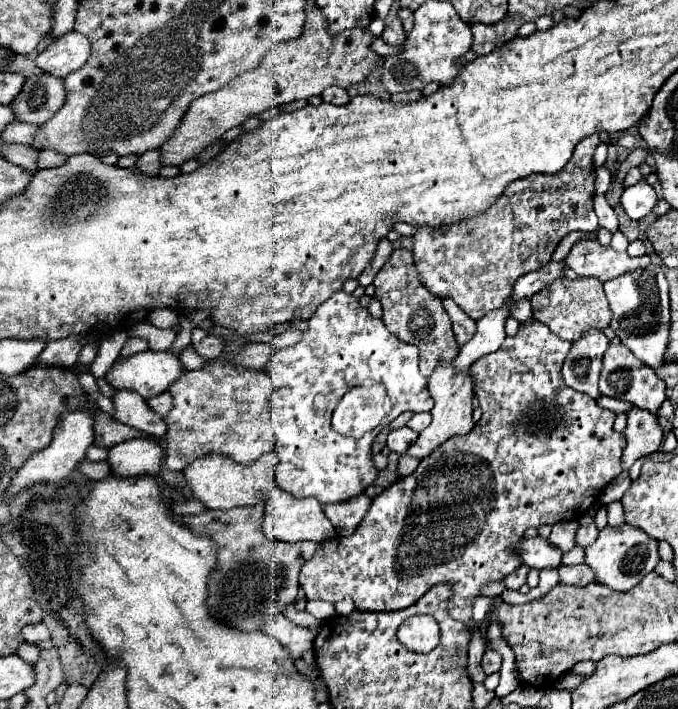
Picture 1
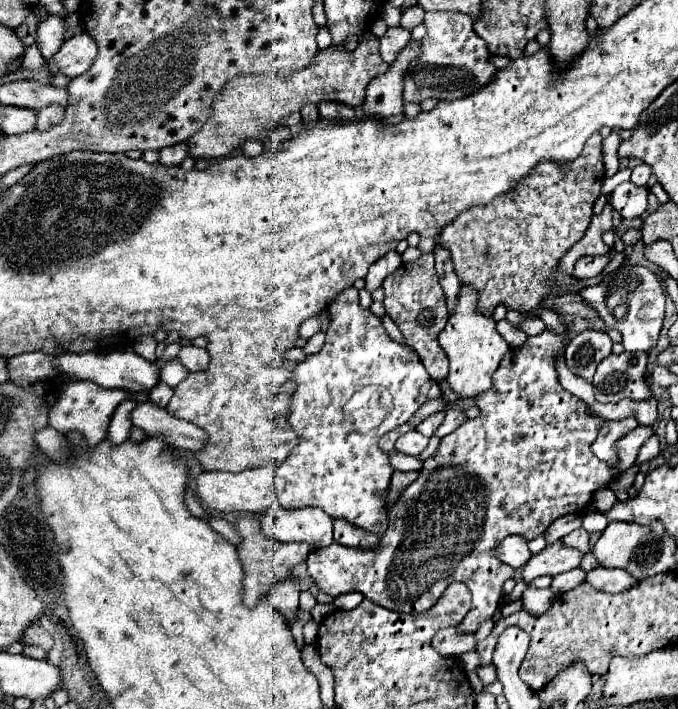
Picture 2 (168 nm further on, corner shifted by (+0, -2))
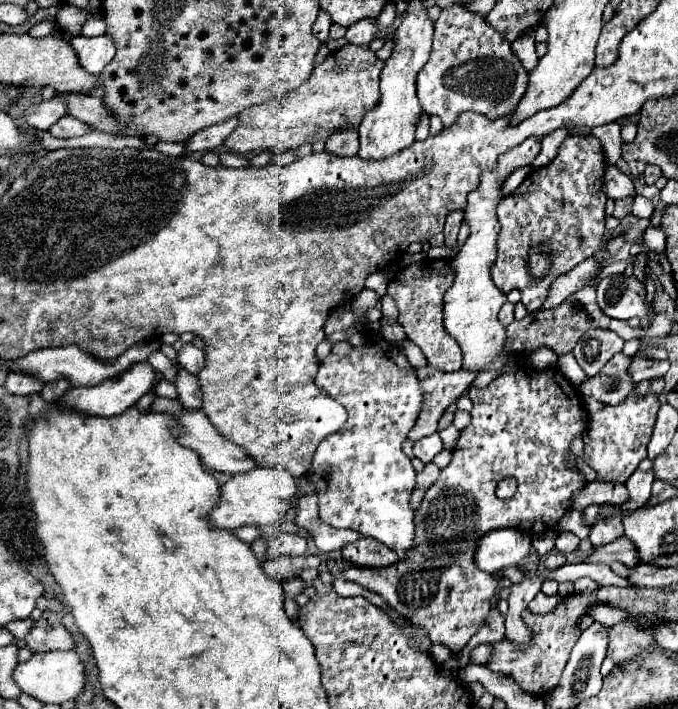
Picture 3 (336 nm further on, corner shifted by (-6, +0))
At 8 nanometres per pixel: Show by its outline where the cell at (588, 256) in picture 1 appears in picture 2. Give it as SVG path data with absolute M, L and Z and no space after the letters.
M583 256L579 264L575 264L575 278L595 278L605 266L609 264L609 258L603 256Z

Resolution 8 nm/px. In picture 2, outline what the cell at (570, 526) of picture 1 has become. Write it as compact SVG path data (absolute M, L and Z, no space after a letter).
M555 542L551 546L547 546L543 552L539 552L537 556L533 556L525 568L523 568L523 580L529 584L533 578L549 574L549 576L557 576L561 572L573 570L581 564L583 560L583 552L575 552L573 548L563 546L561 542Z

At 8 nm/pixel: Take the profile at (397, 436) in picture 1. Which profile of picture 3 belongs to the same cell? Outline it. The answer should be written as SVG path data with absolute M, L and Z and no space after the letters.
M431 434L431 436L425 436L421 440L417 440L413 444L413 454L423 462L423 464L429 464L433 460L433 456L437 452L443 450L443 444L441 444L441 438L439 434Z

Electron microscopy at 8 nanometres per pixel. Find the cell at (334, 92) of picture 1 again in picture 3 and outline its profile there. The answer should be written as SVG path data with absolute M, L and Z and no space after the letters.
M339 128L325 140L325 150L329 150L331 154L341 154L341 156L357 154L359 152L357 146L359 142L357 142L355 128Z

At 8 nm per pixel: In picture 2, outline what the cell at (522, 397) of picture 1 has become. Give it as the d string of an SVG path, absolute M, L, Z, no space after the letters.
M545 330L543 334L539 336L531 336L527 346L521 348L521 350L509 350L505 354L505 358L501 360L495 376L493 376L493 386L487 390L487 392L481 392L479 396L475 396L475 404L477 408L481 410L481 414L473 420L467 420L463 426L459 426L455 432L451 432L449 436L443 438L439 450L425 460L425 466L423 470L419 472L419 478L403 492L403 496L399 498L399 502L395 506L391 506L389 510L389 526L387 526L387 532L381 536L381 542L375 550L357 550L357 548L345 548L345 546L339 546L337 542L327 546L327 548L317 548L309 554L307 558L307 572L313 576L315 584L319 586L319 590L331 594L331 596L339 596L339 594L345 594L345 592L361 592L365 598L373 600L375 604L387 608L387 610L393 610L393 612L405 612L405 614L419 614L419 612L425 612L429 610L431 606L437 604L439 596L443 596L445 588L453 582L463 582L471 594L473 594L473 602L471 602L471 610L467 612L467 616L461 620L461 624L457 626L459 632L477 632L477 628L495 614L495 610L499 608L499 600L501 600L501 592L503 592L503 584L505 580L513 578L515 570L507 564L501 564L497 558L495 558L495 544L499 544L499 540L503 540L505 536L520 535L526 538L528 541L545 534L545 530L549 528L549 524L569 512L583 512L585 506L589 506L595 490L603 484L609 484L611 478L615 478L619 472L627 470L635 460L637 460L637 454L639 454L639 448L647 442L649 436L653 436L653 428L647 428L647 426L639 426L635 430L631 430L623 440L617 442L617 452L619 452L619 458L621 458L621 464L617 468L609 468L607 464L603 464L599 458L593 456L591 452L591 444L593 440L597 438L597 432L599 432L599 424L603 424L605 420L599 420L597 416L593 416L589 410L587 410L587 404L583 400L579 400L577 396L573 396L571 392L563 390L563 386L559 384L557 380L557 372L555 372L555 352L563 348L563 340L561 336L553 334L551 330Z

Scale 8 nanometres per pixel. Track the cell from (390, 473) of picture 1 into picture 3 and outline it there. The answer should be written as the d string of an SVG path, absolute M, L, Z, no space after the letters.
M427 464L421 472L417 472L417 484L415 484L415 490L413 490L411 502L409 502L413 510L419 506L419 502L421 502L421 498L423 498L425 490L437 480L437 474L439 474L439 472L441 472L441 470L439 470L435 464Z

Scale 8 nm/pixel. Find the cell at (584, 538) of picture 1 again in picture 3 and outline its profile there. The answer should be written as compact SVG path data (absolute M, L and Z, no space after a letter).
M561 532L555 546L561 554L567 554L567 552L573 552L579 548L579 538L573 532Z

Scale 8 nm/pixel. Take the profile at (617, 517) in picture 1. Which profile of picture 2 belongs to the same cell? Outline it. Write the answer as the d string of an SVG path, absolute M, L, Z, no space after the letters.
M603 486L603 488L597 488L595 496L593 496L593 502L595 506L601 510L601 512L609 512L613 508L613 504L617 502L615 500L615 492L609 488L609 486Z

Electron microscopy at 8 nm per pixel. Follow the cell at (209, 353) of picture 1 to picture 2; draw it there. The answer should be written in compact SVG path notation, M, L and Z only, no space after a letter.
M183 346L177 358L189 372L201 372L209 366L209 352L205 348Z

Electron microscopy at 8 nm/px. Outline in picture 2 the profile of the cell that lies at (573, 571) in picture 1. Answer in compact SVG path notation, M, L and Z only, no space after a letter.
M595 568L587 572L587 582L603 592L625 592L627 588L639 584L639 580L635 580L629 572L619 568Z

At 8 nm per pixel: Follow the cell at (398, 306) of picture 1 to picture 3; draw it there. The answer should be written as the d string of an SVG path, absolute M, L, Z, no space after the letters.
M425 258L421 262L415 262L407 268L403 268L387 288L387 294L397 304L399 310L399 322L405 328L405 334L411 342L415 342L431 366L443 370L443 372L457 372L461 368L461 348L449 334L445 334L443 326L443 296L453 286L455 272L447 260L431 260Z

